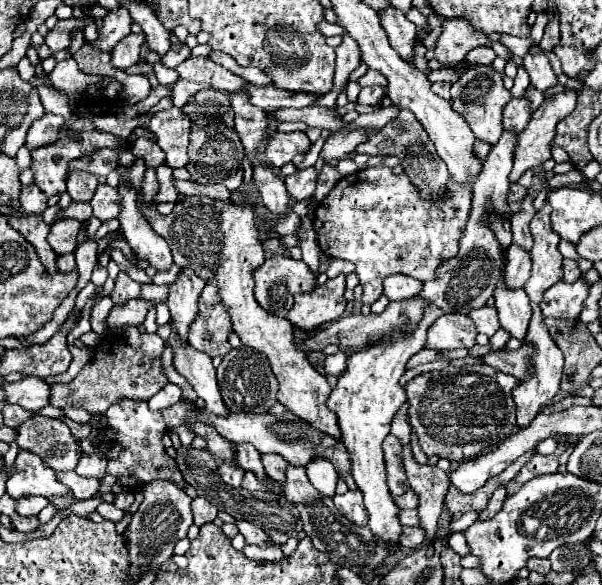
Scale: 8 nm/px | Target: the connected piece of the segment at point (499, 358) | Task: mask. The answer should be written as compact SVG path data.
M522 344L518 350L508 352L508 350L496 350L486 356L480 356L482 364L488 364L504 374L512 374L518 380L524 380L528 374L528 356L532 354L528 344Z

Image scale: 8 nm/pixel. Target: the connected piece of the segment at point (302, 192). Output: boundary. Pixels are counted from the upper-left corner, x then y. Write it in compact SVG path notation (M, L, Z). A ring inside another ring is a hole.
M314 166L306 168L306 170L298 170L292 176L286 176L286 188L292 200L306 200L312 198L314 188L316 188L316 180L318 180L318 172Z

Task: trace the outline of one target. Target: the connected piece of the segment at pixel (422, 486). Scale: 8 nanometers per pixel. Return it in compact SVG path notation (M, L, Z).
M408 446L402 450L402 460L404 460L404 470L408 476L410 488L418 494L418 518L420 518L420 528L426 532L426 550L428 556L432 556L432 542L436 540L436 526L438 518L442 512L444 496L450 488L448 476L444 470L438 466L422 466L414 460L412 452Z

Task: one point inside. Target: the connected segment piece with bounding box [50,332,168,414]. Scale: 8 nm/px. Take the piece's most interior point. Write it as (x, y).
(116, 370)

